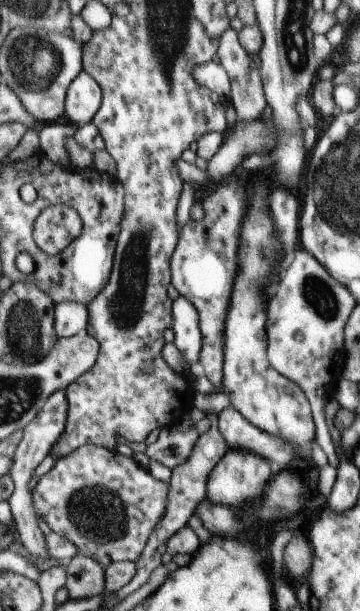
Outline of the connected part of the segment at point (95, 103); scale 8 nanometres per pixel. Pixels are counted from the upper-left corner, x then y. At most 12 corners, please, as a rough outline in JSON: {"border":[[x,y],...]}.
{"border":[[87,72],[67,86],[63,115],[71,125],[92,121],[102,100]]}

